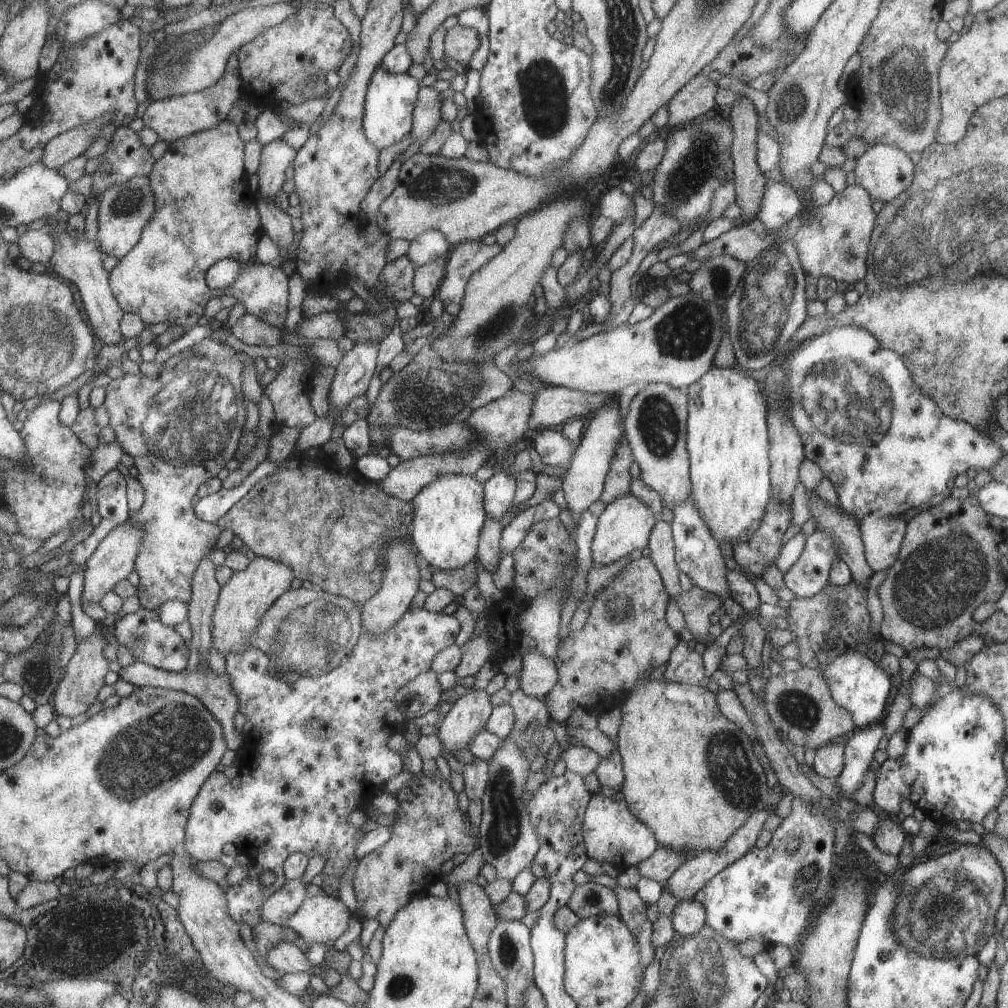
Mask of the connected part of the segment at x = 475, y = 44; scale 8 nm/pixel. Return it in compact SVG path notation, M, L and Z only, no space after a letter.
M457 24L447 30L444 42L446 56L458 60L469 68L470 59L479 47L480 39L473 28Z

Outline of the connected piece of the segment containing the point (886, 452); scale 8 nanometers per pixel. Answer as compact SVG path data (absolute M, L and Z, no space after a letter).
M831 325L823 333L809 337L800 343L789 354L784 368L787 371L787 381L783 386L783 390L789 390L792 400L789 416L803 442L806 458L814 462L814 464L817 464L823 476L829 478L835 486L840 510L857 519L856 524L860 527L861 537L865 546L865 557L868 566L874 572L887 572L901 557L900 553L907 530L904 514L908 510L916 508L920 504L928 502L932 496L944 492L946 488L951 487L954 479L959 474L970 470L970 468L974 468L978 472L980 470L990 470L995 465L995 462L1004 454L1001 446L998 446L998 443L995 443L990 437L984 436L971 424L964 421L957 421L956 419L950 418L948 414L944 414L934 398L929 397L928 394L924 394L924 390L916 384L914 375L912 375L910 368L907 366L906 360L896 351L884 347L879 339L867 330L858 327L836 327Z

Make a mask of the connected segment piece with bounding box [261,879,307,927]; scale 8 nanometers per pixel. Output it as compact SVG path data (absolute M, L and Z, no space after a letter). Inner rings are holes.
M300 880L287 881L282 889L267 898L261 911L261 917L281 927L286 926L288 919L301 907L306 899L307 886Z

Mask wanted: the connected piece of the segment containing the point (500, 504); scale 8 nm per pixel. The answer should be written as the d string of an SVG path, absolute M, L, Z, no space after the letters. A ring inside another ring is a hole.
M504 472L493 474L484 484L483 484L483 501L484 501L484 511L487 516L493 516L498 520L502 518L510 507L514 507L515 492L517 491L516 479L510 474Z

